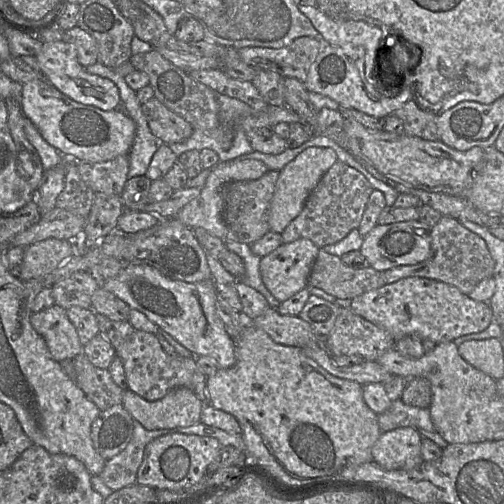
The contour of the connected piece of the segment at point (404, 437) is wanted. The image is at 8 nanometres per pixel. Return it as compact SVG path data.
M400 427L382 432L372 447L373 461L387 470L411 470L424 462L422 436L414 427Z

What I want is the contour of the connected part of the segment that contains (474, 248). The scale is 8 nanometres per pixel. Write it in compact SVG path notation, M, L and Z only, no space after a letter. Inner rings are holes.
M442 216L431 228L431 249L429 257L415 265L397 266L383 272L385 284L394 283L408 277L428 278L457 287L468 295L475 286L486 278L493 277L495 262L485 241L465 228L455 218Z

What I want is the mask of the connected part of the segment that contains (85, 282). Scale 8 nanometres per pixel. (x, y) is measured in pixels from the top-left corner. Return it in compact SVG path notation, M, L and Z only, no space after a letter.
M76 272L53 284L51 289L55 304L65 310L73 306L90 309L92 306L92 296L99 286L100 283L88 272Z

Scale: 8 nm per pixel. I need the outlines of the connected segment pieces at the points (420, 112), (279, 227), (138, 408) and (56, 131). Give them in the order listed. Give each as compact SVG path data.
M413 100L394 113L404 125L404 133L424 140L438 141L436 117L432 112L420 108Z
M310 147L303 150L280 171L269 208L270 231L283 233L289 223L300 214L322 176L337 160L337 155L331 148Z
M188 387L171 389L163 398L148 401L130 389L124 390L123 406L147 430L188 427L200 422L204 403Z
M43 78L22 84L22 113L36 126L42 137L61 155L74 162L98 163L128 154L135 138L136 124L117 109L103 111L72 100Z

